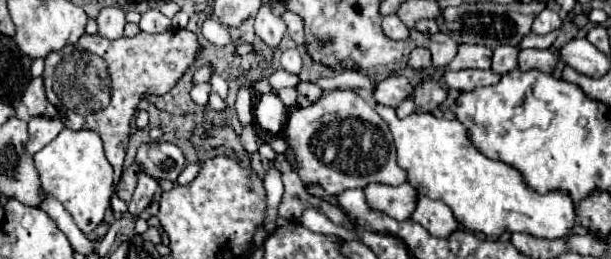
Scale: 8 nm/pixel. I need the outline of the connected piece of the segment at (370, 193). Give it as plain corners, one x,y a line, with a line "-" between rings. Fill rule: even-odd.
370,183
364,187
364,195
372,211
382,211
392,219
408,219
416,205
416,191
408,183
402,183
398,187

